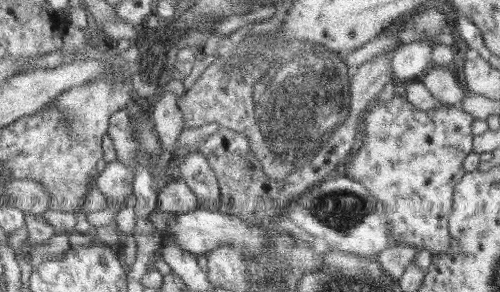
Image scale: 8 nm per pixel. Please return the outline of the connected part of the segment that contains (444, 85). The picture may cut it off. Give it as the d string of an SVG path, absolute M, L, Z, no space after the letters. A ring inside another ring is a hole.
M430 66L416 79L423 83L429 93L443 106L458 106L464 98L459 82L445 67Z

